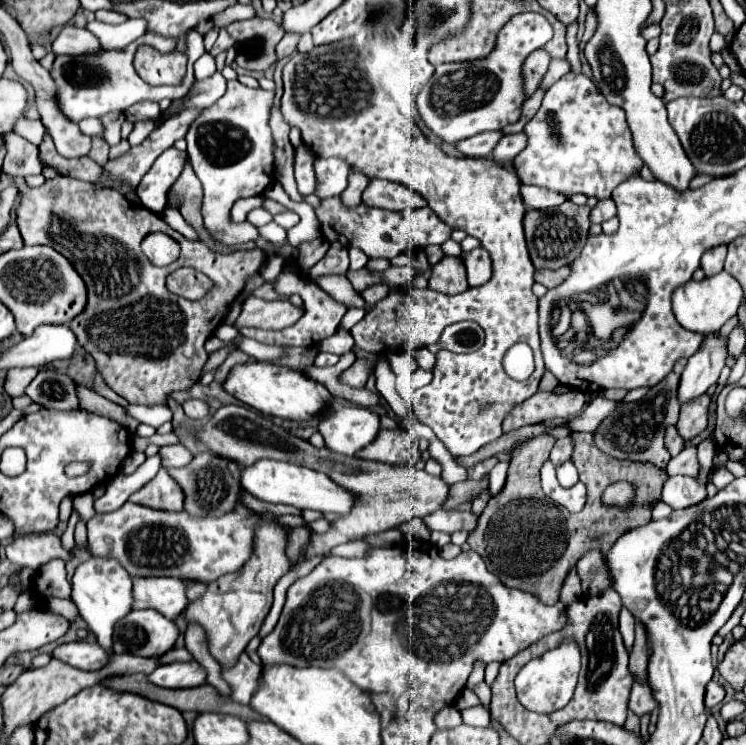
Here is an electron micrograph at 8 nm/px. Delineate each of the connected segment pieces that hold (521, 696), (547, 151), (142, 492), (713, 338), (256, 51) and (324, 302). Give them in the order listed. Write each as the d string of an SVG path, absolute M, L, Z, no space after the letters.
M564 637L564 641L558 647L550 649L542 657L534 657L528 661L518 677L516 677L516 693L518 701L536 713L552 713L562 709L574 694L581 669L580 649L572 637Z
M568 73L558 79L544 95L542 107L526 123L526 149L514 157L516 173L524 185L538 185L564 193L570 199L576 193L608 199L612 191L642 169L642 159L634 151L632 133L622 107L608 105L600 89L586 75Z
M162 467L152 481L148 481L144 487L132 493L130 501L138 505L154 507L154 509L180 511L184 507L184 491L180 489L180 485L174 483L174 479Z
M718 333L706 335L700 351L688 359L688 365L682 371L682 379L678 385L680 405L704 395L708 387L718 381L720 371L726 363L726 355L726 341L722 341Z
M248 19L228 25L228 33L238 43L236 63L248 71L268 71L278 63L276 45L284 37L282 25L272 19Z
M280 273L278 281L276 281L276 291L282 295L292 295L298 293L304 301L304 315L298 319L298 323L294 323L292 327L280 329L280 331L268 331L268 329L240 329L240 335L244 337L252 337L260 343L268 343L268 345L302 345L302 347L310 347L314 343L320 343L322 339L334 335L338 331L340 319L346 313L346 307L340 305L338 301L334 301L330 295L326 295L316 283L304 283L300 279L298 273Z

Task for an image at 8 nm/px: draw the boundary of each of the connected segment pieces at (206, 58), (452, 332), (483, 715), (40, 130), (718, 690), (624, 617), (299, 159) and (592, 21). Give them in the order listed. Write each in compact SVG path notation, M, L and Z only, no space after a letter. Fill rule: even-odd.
M206 53L206 55L202 55L202 57L196 61L194 69L196 69L196 81L208 79L210 75L216 73L216 59L214 59L210 53Z
M460 321L444 329L438 345L430 345L428 349L436 353L438 349L448 349L452 353L472 353L484 345L484 329L480 329L474 321Z
M482 705L464 709L462 719L466 725L472 725L472 727L490 727L490 711Z
M26 117L16 121L14 131L34 145L40 145L40 141L46 135L46 129L44 129L44 125L40 125L40 119L26 119Z
M710 681L708 683L708 689L706 689L706 695L704 695L704 705L706 705L706 709L712 709L714 705L718 705L722 699L724 699L724 687L722 685L718 685L718 683L714 683L714 681Z
M622 607L622 611L620 611L620 633L624 637L626 649L632 649L632 645L634 645L634 623L636 623L636 617L632 617L632 613L628 613L628 609Z
M300 145L296 149L296 161L294 161L294 175L298 183L298 191L302 195L312 195L316 191L316 175L314 175L314 159L316 155L306 149L306 145Z
M590 7L588 15L586 15L586 23L584 23L584 34L581 43L586 44L590 41L592 33L596 31L596 13L594 13L594 7Z

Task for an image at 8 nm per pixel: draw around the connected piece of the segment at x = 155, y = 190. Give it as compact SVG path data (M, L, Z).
M166 149L152 165L152 169L142 177L140 185L136 187L136 193L140 197L140 203L154 211L162 213L166 209L166 195L170 187L176 183L178 175L182 173L184 159L182 151L178 149Z

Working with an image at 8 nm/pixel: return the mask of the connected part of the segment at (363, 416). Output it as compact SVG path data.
M351 405L328 413L318 423L318 431L330 451L352 457L378 437L380 418L368 408Z

